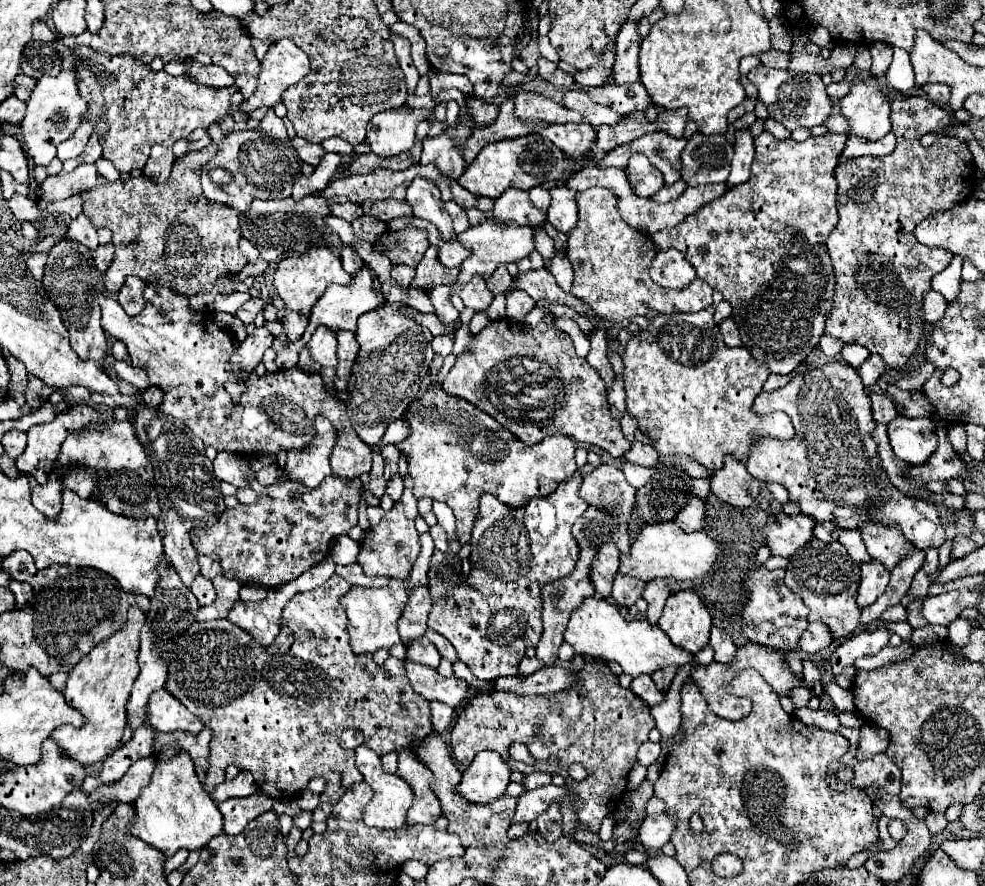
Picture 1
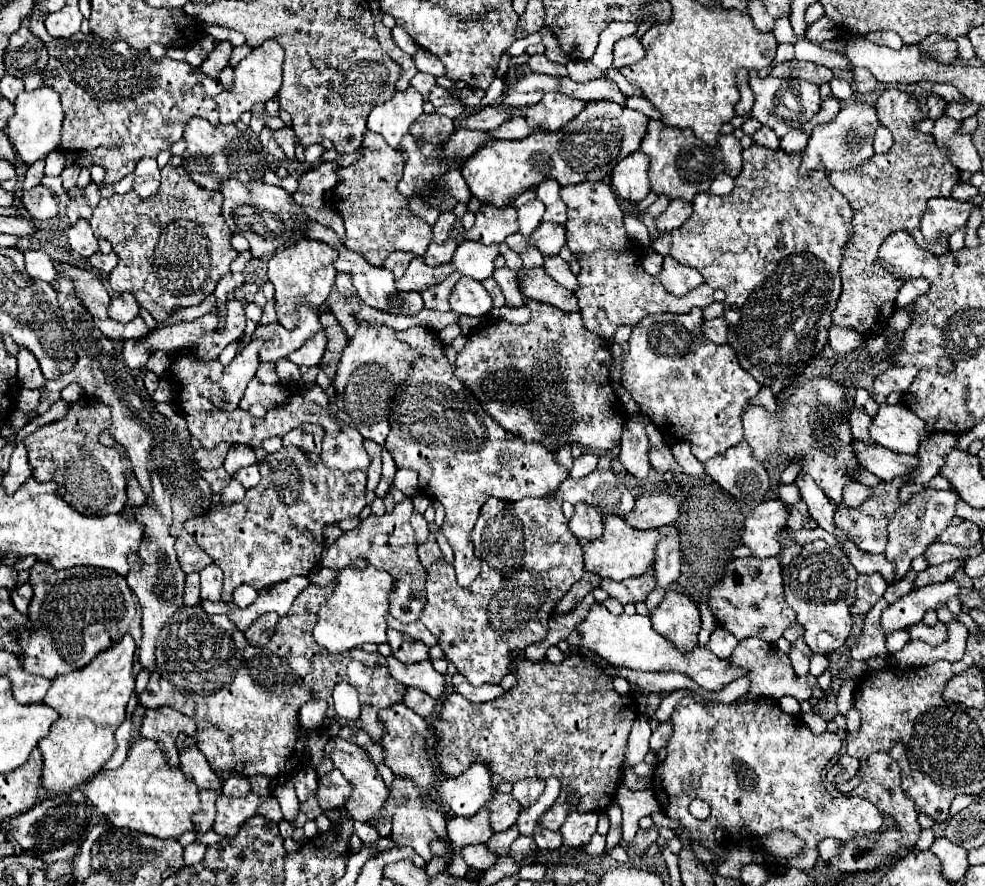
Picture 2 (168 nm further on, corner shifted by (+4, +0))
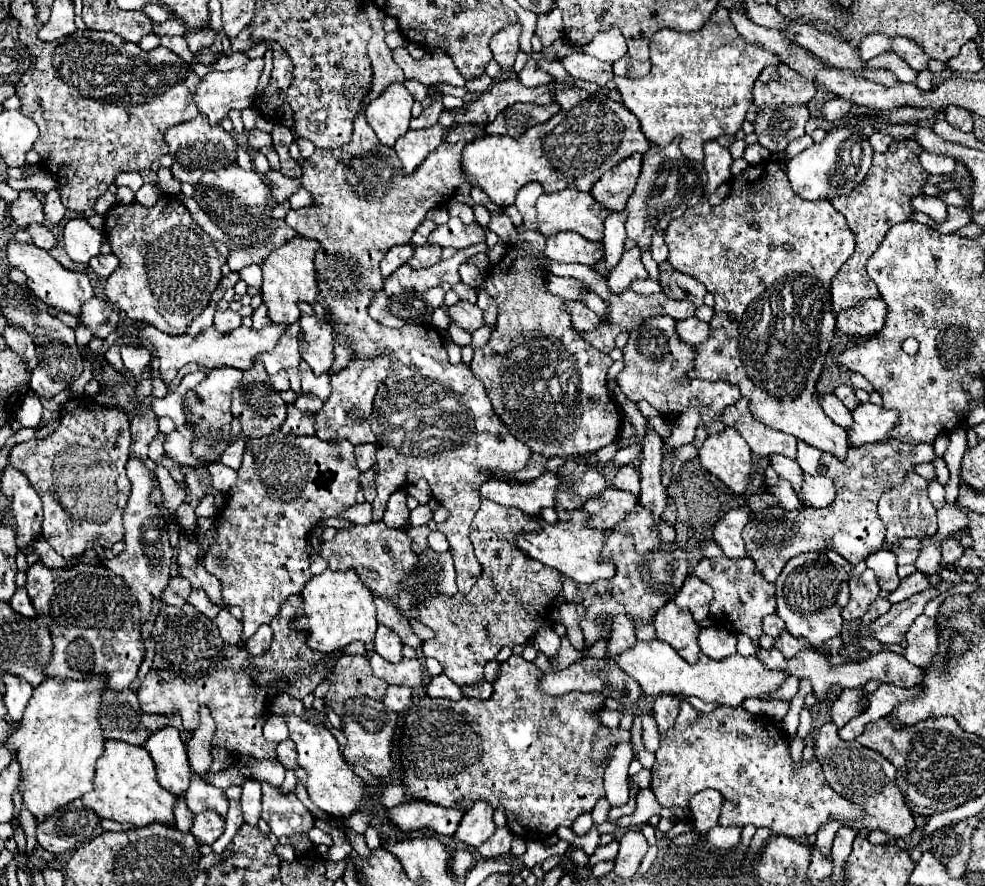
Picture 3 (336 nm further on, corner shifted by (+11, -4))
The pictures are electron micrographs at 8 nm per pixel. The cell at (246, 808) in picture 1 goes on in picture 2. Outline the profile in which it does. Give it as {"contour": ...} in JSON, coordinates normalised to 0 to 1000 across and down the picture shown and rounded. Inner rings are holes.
{"contour":[[[259,893],[249,900],[228,900],[220,902],[220,922],[216,929],[216,938],[226,945],[239,945],[243,933],[261,918],[261,911],[273,902],[273,897],[263,897]]]}

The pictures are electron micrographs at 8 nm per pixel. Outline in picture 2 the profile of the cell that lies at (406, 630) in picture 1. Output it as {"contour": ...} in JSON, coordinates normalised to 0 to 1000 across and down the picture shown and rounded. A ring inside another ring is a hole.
{"contour":[[[411,561],[407,568],[401,570],[397,579],[391,579],[387,584],[375,581],[362,597],[348,602],[338,615],[330,617],[330,624],[326,629],[326,638],[334,642],[350,642],[350,640],[366,642],[371,638],[379,638],[381,642],[395,644],[403,653],[399,672],[395,672],[397,694],[411,705],[427,696],[427,687],[431,683],[431,653],[434,653],[434,647],[423,629],[421,602],[419,595],[415,593],[417,581],[419,581],[419,568],[415,561]]]}

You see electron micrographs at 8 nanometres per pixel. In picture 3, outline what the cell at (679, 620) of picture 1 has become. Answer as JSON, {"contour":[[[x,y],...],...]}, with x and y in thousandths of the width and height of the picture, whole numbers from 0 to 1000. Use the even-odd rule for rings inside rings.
{"contour":[[[678,678],[672,687],[668,687],[662,703],[666,708],[666,721],[682,728],[682,733],[686,733],[686,737],[694,746],[698,748],[709,746],[711,708],[701,690],[694,690],[684,678]]]}

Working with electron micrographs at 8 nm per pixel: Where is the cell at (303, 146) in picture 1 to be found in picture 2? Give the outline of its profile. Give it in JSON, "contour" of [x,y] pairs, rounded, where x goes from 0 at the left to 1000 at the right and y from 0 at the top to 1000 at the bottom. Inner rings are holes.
{"contour":[[[295,143],[281,146],[281,148],[279,148],[279,157],[281,157],[281,161],[287,166],[291,179],[297,179],[297,177],[299,177],[299,150],[295,148]]]}

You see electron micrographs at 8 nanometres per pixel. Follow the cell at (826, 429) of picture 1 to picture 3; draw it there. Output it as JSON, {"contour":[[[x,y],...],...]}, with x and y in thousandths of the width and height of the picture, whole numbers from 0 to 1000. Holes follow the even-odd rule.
{"contour":[[[962,606],[956,611],[956,638],[969,635],[977,624],[979,624],[979,620],[971,606]]]}

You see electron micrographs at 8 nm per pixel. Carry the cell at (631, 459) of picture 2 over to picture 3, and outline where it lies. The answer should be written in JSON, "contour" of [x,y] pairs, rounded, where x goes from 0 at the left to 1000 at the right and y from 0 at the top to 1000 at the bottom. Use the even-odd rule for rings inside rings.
{"contour":[[[634,525],[625,538],[623,538],[623,550],[629,554],[640,554],[642,559],[650,559],[650,543],[648,543],[648,532],[644,525]]]}

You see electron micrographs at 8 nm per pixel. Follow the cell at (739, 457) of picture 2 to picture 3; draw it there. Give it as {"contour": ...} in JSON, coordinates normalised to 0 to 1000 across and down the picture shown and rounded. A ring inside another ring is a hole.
{"contour":[[[745,482],[721,491],[711,505],[711,523],[715,529],[735,543],[745,556],[755,559],[761,552],[763,511],[755,493]]]}

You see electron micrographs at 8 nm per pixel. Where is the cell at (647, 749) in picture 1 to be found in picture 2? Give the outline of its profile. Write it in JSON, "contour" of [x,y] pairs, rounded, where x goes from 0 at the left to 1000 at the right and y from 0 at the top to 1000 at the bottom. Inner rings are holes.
{"contour":[[[675,814],[675,816],[671,816],[665,825],[663,825],[663,830],[661,830],[661,848],[663,850],[667,850],[669,845],[673,845],[675,841],[677,841],[677,836],[679,836],[679,832],[681,832],[681,818],[679,818],[679,814]]]}

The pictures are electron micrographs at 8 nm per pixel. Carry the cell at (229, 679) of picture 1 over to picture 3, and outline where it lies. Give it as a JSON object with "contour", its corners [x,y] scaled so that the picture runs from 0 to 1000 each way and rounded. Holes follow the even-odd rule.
{"contour":[[[305,672],[294,674],[284,687],[282,696],[274,703],[278,712],[276,730],[266,739],[254,739],[244,728],[229,728],[223,721],[221,708],[201,692],[193,681],[185,685],[166,683],[154,719],[158,723],[158,742],[152,760],[142,769],[138,780],[142,796],[148,805],[183,805],[189,823],[197,825],[203,816],[201,800],[209,796],[221,818],[215,834],[215,843],[227,843],[238,852],[252,852],[258,857],[278,857],[280,839],[272,839],[266,832],[264,807],[272,802],[272,796],[280,789],[280,782],[292,782],[301,789],[317,782],[325,769],[335,769],[331,796],[343,807],[349,802],[349,791],[361,784],[374,784],[388,789],[392,782],[392,769],[380,764],[372,739],[327,739],[319,737],[311,726],[309,717],[294,710],[298,690],[305,683]]]}

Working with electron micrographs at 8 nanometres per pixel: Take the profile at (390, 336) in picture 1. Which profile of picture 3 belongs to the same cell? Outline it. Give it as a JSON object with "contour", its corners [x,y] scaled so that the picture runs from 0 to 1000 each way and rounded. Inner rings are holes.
{"contour":[[[380,403],[376,407],[359,405],[343,423],[337,423],[337,430],[335,430],[337,446],[329,455],[329,459],[321,466],[321,491],[327,498],[353,495],[357,502],[382,500],[382,493],[376,484],[378,453],[380,453],[380,444],[382,444],[386,430],[392,428],[394,416],[396,416],[396,412],[388,403]]]}

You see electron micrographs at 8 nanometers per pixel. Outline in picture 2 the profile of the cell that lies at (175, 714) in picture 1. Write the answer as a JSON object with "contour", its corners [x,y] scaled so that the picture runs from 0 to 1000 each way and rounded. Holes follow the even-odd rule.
{"contour":[[[174,798],[149,800],[145,807],[143,830],[161,836],[161,841],[170,848],[170,859],[174,863],[182,863],[182,845],[178,843],[180,830],[182,827],[196,830],[198,825],[200,825],[198,814]]]}

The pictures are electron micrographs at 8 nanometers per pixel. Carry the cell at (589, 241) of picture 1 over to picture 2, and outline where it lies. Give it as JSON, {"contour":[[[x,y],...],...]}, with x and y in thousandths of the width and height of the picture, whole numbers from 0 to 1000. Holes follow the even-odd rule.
{"contour":[[[596,204],[596,207],[572,211],[570,225],[576,229],[576,252],[574,252],[576,279],[580,281],[580,286],[584,286],[588,290],[588,299],[590,299],[590,308],[586,310],[588,322],[584,326],[584,335],[588,337],[588,349],[590,349],[594,369],[598,374],[606,376],[612,383],[622,383],[622,376],[624,376],[626,367],[630,367],[630,365],[647,367],[647,362],[651,362],[653,358],[657,358],[661,353],[677,353],[677,351],[679,353],[699,353],[704,347],[714,349],[724,342],[724,326],[718,319],[706,324],[704,328],[699,328],[693,335],[685,335],[673,326],[673,322],[667,317],[667,313],[655,308],[655,304],[651,301],[653,279],[637,267],[632,240],[630,240],[630,236],[626,236],[626,227],[624,227],[626,220],[622,218],[622,213],[616,204]]]}

